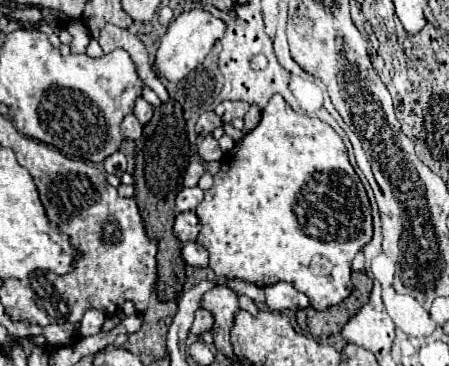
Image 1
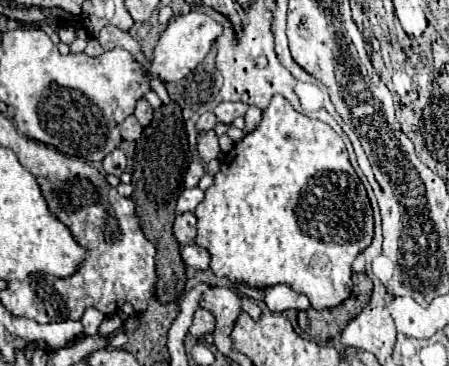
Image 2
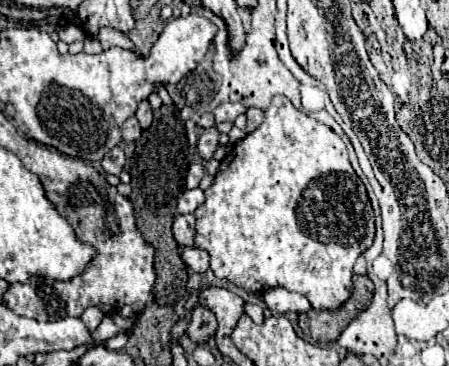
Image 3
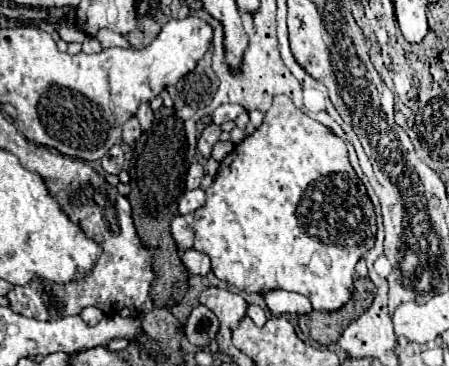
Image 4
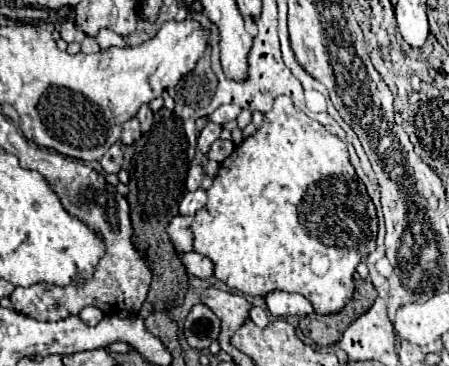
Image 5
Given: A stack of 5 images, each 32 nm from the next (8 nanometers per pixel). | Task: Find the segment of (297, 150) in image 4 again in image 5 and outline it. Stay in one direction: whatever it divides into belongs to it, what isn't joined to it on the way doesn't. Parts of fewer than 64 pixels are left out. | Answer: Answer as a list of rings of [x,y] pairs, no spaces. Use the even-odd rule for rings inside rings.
[[[288,96],[276,98],[272,112],[268,112],[264,116],[262,128],[254,136],[246,138],[240,146],[236,146],[236,150],[220,164],[220,170],[214,178],[214,184],[206,194],[208,194],[206,208],[198,210],[196,216],[194,216],[194,226],[192,226],[194,252],[198,252],[202,256],[208,256],[214,262],[214,276],[218,280],[222,280],[228,288],[236,288],[236,290],[240,290],[244,294],[250,294],[250,296],[266,296],[268,292],[274,292],[274,290],[296,292],[296,294],[302,294],[304,298],[308,298],[318,314],[336,314],[346,304],[350,304],[352,294],[354,294],[356,266],[360,264],[362,258],[366,258],[376,248],[376,234],[378,234],[376,208],[374,208],[370,196],[366,194],[364,182],[358,178],[354,166],[348,160],[346,142],[340,140],[338,136],[326,132],[326,128],[320,122],[308,118],[302,110],[294,108],[294,104]]]

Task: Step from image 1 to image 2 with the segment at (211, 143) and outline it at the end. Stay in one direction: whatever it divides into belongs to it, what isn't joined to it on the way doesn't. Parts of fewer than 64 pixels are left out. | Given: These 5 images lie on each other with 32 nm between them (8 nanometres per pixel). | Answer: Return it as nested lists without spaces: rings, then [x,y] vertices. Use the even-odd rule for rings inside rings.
[[[208,132],[204,134],[200,140],[198,140],[198,154],[200,158],[206,162],[210,158],[216,158],[216,152],[218,152],[218,136],[216,132]]]

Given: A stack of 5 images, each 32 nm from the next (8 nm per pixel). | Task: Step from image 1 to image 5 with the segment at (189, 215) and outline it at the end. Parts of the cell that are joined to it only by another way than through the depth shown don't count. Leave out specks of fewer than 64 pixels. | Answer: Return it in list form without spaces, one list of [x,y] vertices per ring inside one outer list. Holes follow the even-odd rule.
[[[174,216],[166,232],[178,254],[192,250],[192,218],[190,216]]]

